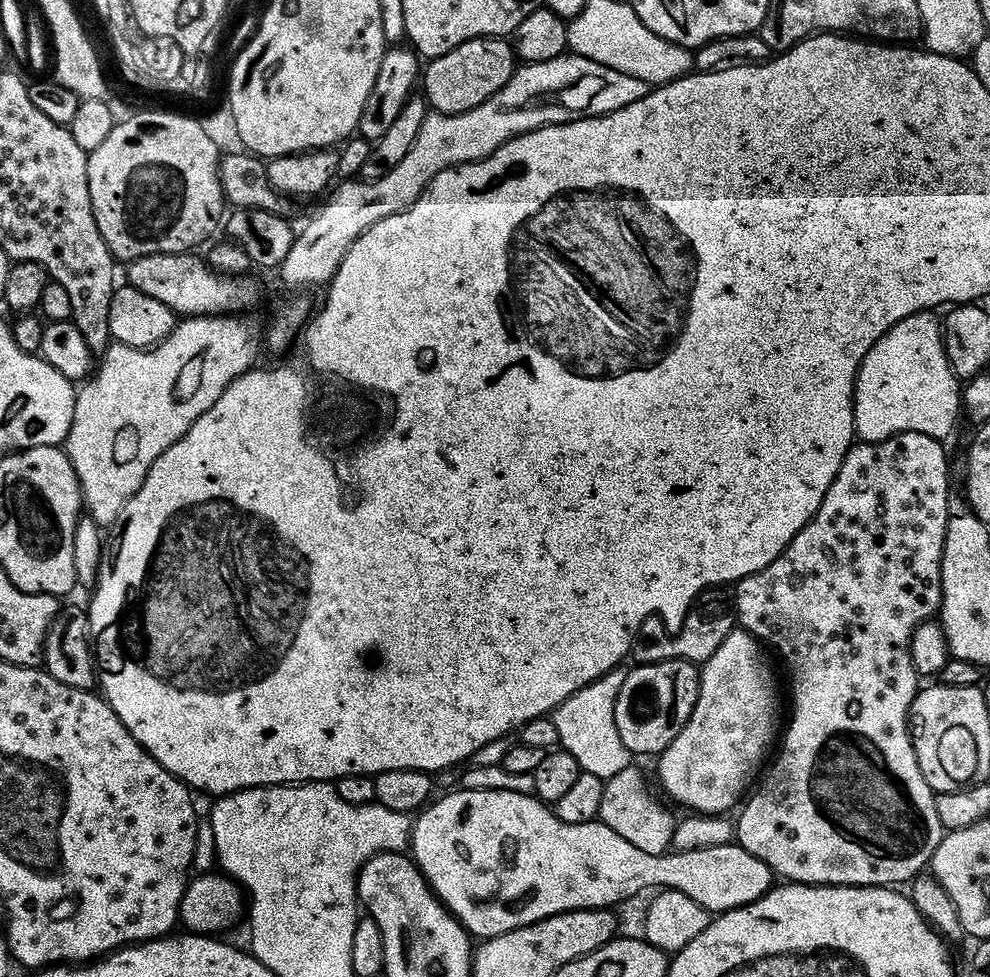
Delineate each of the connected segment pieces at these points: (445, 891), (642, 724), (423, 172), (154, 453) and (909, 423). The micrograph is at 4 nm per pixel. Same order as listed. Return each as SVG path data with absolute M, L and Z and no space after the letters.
M461 788L445 791L437 795L415 817L412 826L412 838L410 841L410 855L416 862L416 867L420 869L421 874L428 879L436 897L443 902L444 907L460 921L460 925L473 937L487 938L497 936L510 930L518 930L522 926L530 926L539 920L550 918L554 914L562 914L570 910L582 910L583 908L612 908L620 904L623 900L628 900L631 896L636 896L639 892L644 892L647 888L651 890L671 890L674 892L684 892L698 906L702 906L710 914L719 914L728 912L731 908L741 908L750 902L754 902L759 896L768 893L769 888L774 884L774 873L771 868L766 866L758 858L754 858L747 850L735 842L729 842L724 845L710 845L707 848L692 849L686 852L667 850L661 855L646 854L643 850L638 850L631 842L626 842L621 834L612 830L610 826L603 824L599 819L587 820L581 824L567 824L562 822L556 816L555 811L544 801L536 799L535 795L527 792L515 792L499 788L498 790L478 790L477 788Z
M655 660L629 667L614 702L614 721L622 742L637 757L666 751L690 718L700 693L700 668L690 660Z
M575 54L550 58L550 62L521 63L510 82L506 82L502 90L486 98L486 102L453 116L429 111L422 122L422 130L418 130L418 138L414 138L414 146L406 150L402 162L398 162L398 166L394 166L390 174L382 174L382 178L377 180L341 179L340 185L327 193L328 204L305 222L301 232L299 229L293 235L290 254L286 254L286 258L281 262L278 275L292 288L308 288L311 284L327 285L338 266L342 266L342 258L346 258L346 250L350 250L352 243L367 228L374 226L374 222L409 208L424 193L424 187L442 170L451 168L454 164L467 164L486 158L494 154L498 146L502 146L510 138L519 136L521 132L533 132L535 128L545 128L551 124L568 124L572 120L581 120L583 116L605 116L614 110L622 110L630 106L630 102L638 102L638 98L642 98L649 90L650 85L641 78L631 77L629 74L611 69L610 66Z
M221 314L218 316L190 316L181 319L173 328L168 339L160 344L155 344L152 349L135 348L134 346L126 346L115 342L109 343L108 348L99 357L98 367L95 369L94 375L87 382L79 385L76 394L76 405L74 406L74 418L66 441L66 451L80 483L83 507L86 509L87 515L92 516L96 524L99 526L115 524L122 506L126 506L126 502L130 497L140 489L150 466L154 466L156 459L167 448L174 446L174 442L178 442L178 438L182 438L182 434L186 434L186 430L190 430L190 426L194 426L196 419L202 414L206 414L206 410L210 410L210 406L214 406L214 402L218 402L218 398L222 398L222 390L226 390L226 386L230 386L230 382L234 382L234 378L238 378L243 372L249 371L257 363L256 354L260 344L262 346L262 332L261 329L259 332L255 324L247 320L246 317L247 315L244 314Z
M931 311L915 312L902 318L862 358L856 375L856 393L852 396L854 426L864 442L889 440L899 432L921 432L943 441L952 432L956 419L962 416L962 384L954 374L944 349L944 333L939 319Z

